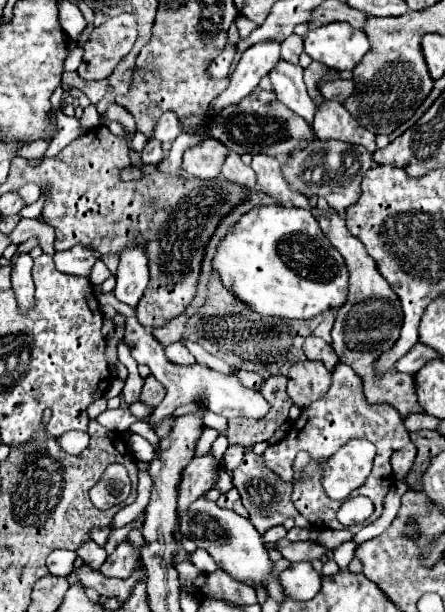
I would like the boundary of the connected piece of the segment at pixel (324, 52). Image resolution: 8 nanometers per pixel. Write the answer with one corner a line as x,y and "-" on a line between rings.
330,22
304,36
304,52
328,68
354,70
364,54
370,52
370,40
348,22

